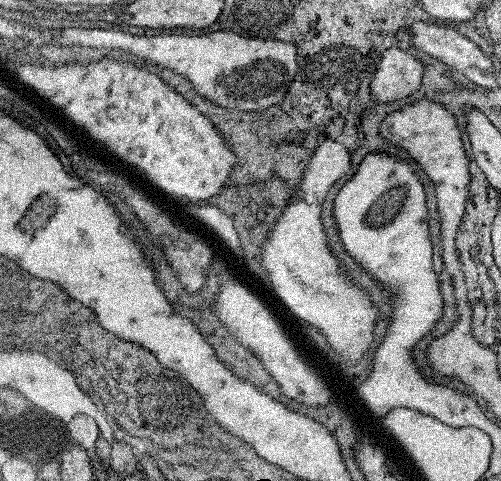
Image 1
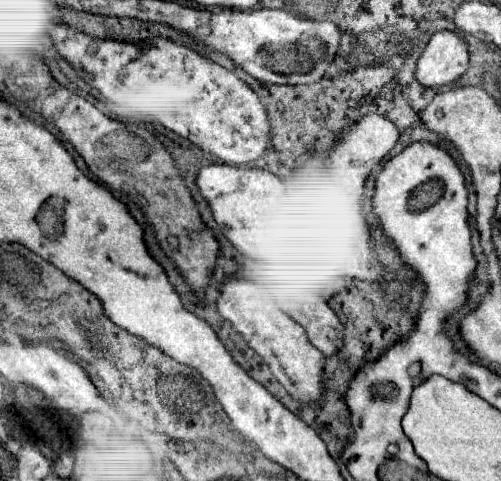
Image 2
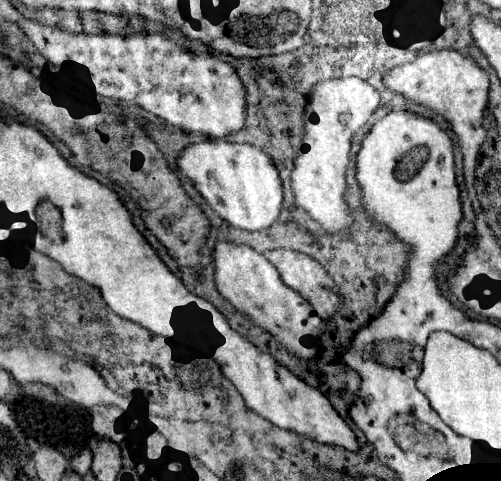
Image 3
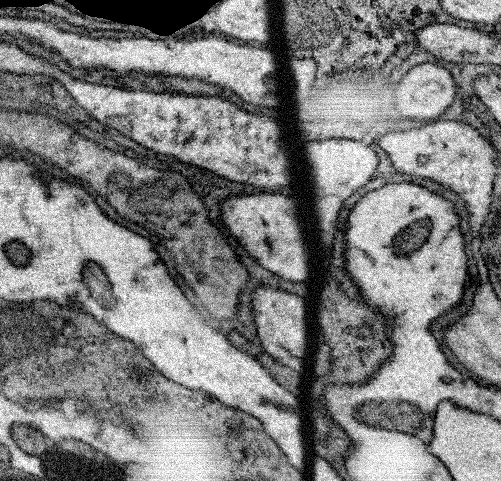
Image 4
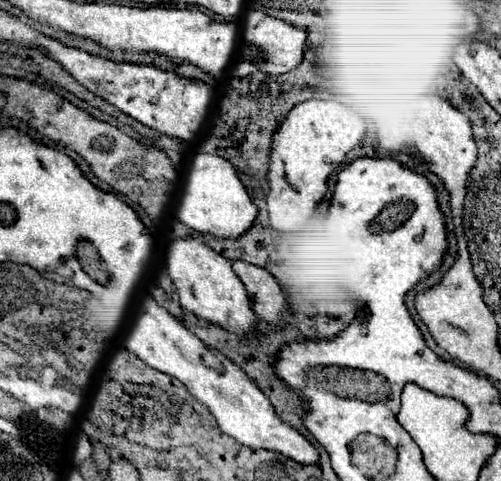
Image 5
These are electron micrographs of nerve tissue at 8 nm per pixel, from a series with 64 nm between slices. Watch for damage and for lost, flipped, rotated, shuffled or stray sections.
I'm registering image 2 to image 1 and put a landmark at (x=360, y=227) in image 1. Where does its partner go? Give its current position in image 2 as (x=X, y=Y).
(x=409, y=203)

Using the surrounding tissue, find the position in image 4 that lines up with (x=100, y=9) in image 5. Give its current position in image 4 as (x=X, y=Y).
(x=111, y=45)

